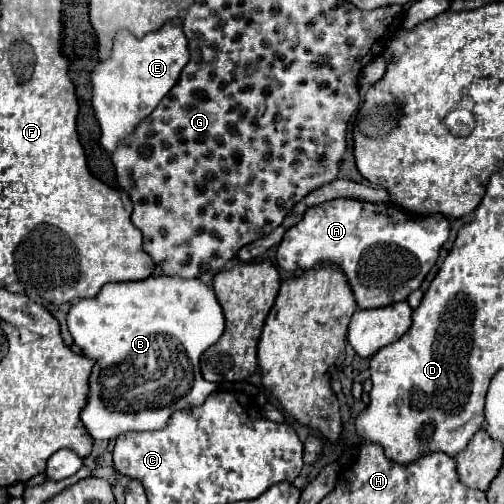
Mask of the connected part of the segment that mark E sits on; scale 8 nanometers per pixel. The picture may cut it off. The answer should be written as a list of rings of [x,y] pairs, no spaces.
[[[180,18],[166,22],[158,32],[140,40],[126,30],[116,34],[110,58],[96,64],[92,70],[92,108],[102,128],[100,144],[106,152],[112,154],[116,144],[128,138],[128,134],[132,134],[132,130],[152,114],[168,90],[178,82],[188,58],[188,40],[182,32]]]

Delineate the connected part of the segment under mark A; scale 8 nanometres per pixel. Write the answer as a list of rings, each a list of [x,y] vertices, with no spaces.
[[[336,198],[306,210],[304,218],[284,234],[278,246],[276,260],[280,268],[290,274],[306,272],[316,264],[334,264],[344,272],[358,308],[382,308],[392,302],[406,300],[410,292],[420,288],[426,274],[436,264],[438,252],[442,244],[448,240],[448,236],[450,236],[450,222],[442,214],[420,216],[406,212],[394,202],[372,204],[356,198]]]

